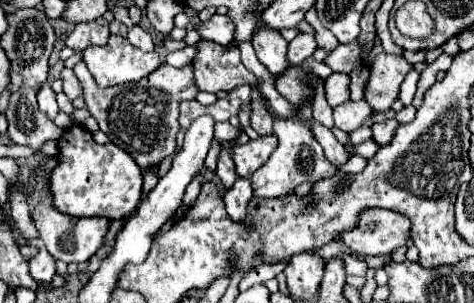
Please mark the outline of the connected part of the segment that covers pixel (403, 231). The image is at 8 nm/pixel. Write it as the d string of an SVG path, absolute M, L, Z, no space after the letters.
M370 207L358 215L358 223L350 231L342 231L344 245L358 255L390 255L410 237L410 221L406 215Z

